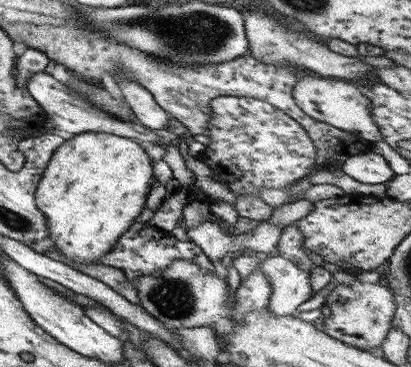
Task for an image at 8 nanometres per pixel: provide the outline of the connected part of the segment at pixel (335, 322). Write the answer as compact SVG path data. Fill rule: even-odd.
M356 272L354 276L350 285L337 283L326 295L325 305L330 310L330 316L321 317L314 323L314 326L324 335L340 343L367 351L370 347L382 345L386 333L391 328L395 307L394 299L392 299L392 290L384 285L384 281L361 283L356 278Z

